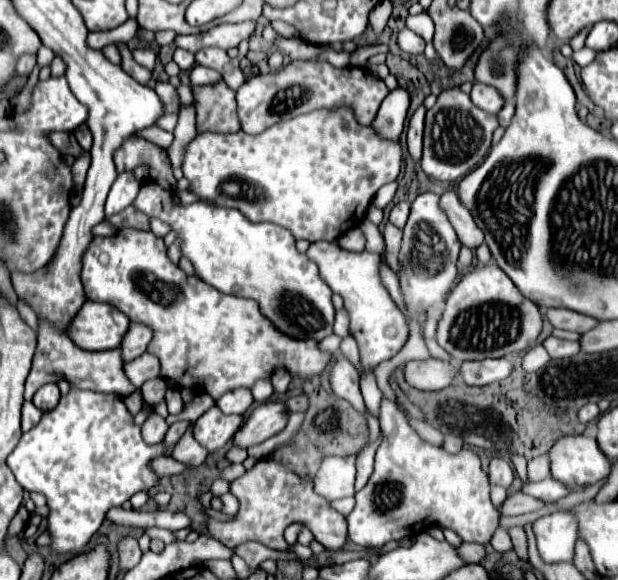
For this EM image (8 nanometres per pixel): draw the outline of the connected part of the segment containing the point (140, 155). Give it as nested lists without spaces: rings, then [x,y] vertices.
[[[129,136],[115,150],[117,172],[135,170],[143,164],[149,164],[149,172],[153,174],[155,182],[159,182],[161,186],[169,186],[169,190],[175,190],[177,180],[171,174],[171,160],[167,156],[167,150],[157,144],[151,144],[141,136]]]

